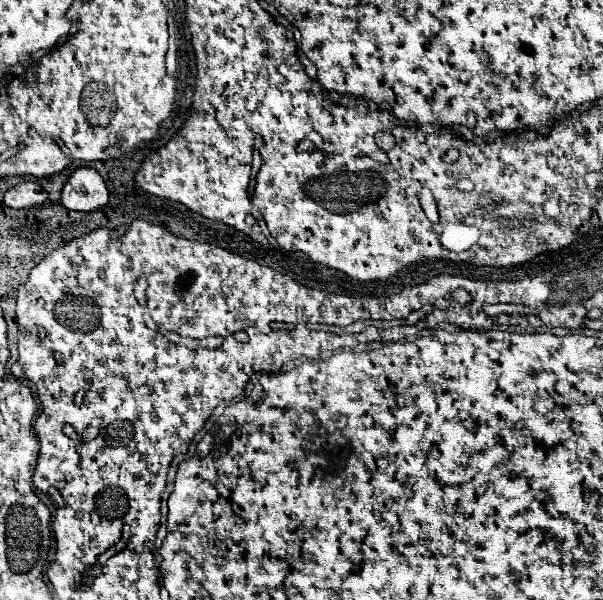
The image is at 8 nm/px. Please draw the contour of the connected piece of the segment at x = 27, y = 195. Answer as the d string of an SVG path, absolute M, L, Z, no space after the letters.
M22 182L4 194L4 204L14 210L40 206L48 200L48 192L38 182Z

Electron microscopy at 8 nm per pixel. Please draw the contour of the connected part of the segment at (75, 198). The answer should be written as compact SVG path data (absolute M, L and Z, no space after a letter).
M78 168L62 188L62 206L78 212L94 212L108 204L108 188L92 168Z

